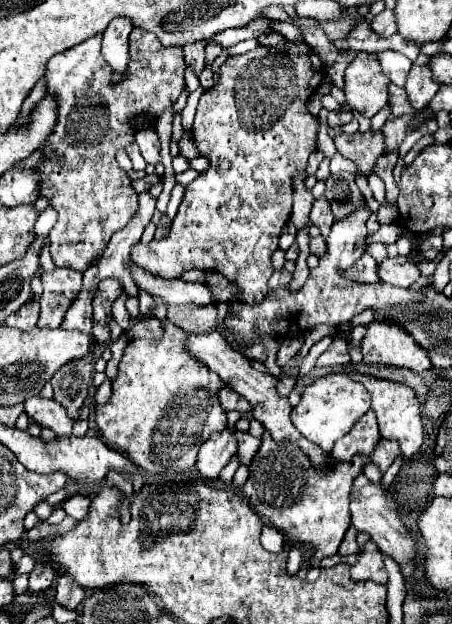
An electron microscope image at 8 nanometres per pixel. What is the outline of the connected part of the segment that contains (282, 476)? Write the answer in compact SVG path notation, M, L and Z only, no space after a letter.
M264 432L262 446L250 464L244 494L256 512L286 538L298 542L300 546L312 546L314 564L318 564L324 556L336 554L340 542L344 540L344 534L350 526L350 486L368 462L368 456L354 456L350 462L334 460L328 468L316 468L300 446L296 448L294 442L278 444L270 432Z

